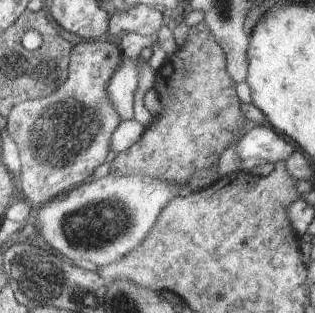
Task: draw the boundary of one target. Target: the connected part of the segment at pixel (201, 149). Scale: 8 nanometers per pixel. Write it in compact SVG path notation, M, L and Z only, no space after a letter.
M204 21L190 29L186 47L168 59L154 81L164 113L154 117L154 123L134 147L110 163L112 175L156 177L182 185L186 185L196 171L216 175L220 155L228 147L236 147L252 125L246 113L240 113L236 81L228 71L228 53Z

